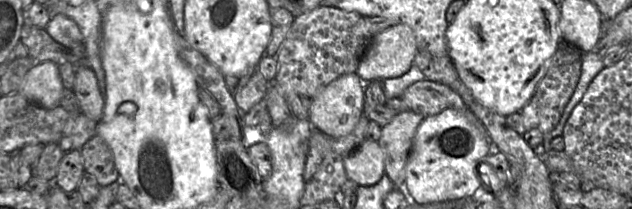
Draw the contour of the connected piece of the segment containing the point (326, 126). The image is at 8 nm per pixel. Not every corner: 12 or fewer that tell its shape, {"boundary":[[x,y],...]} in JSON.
{"boundary":[[344,74],[312,98],[309,121],[339,138],[365,114],[366,85]]}

